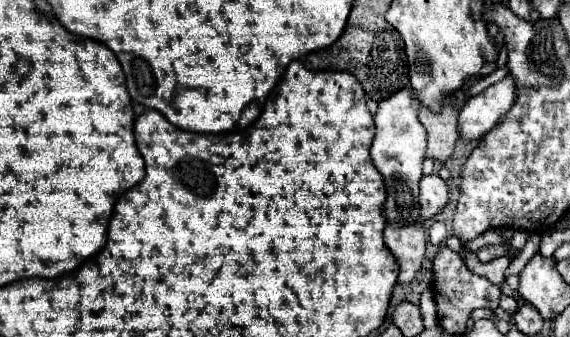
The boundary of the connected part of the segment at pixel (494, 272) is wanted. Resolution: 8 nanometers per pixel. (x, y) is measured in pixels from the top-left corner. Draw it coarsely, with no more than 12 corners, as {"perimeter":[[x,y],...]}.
{"perimeter":[[473,252],[463,260],[471,272],[496,285],[505,280],[507,258],[495,258],[483,264]]}

